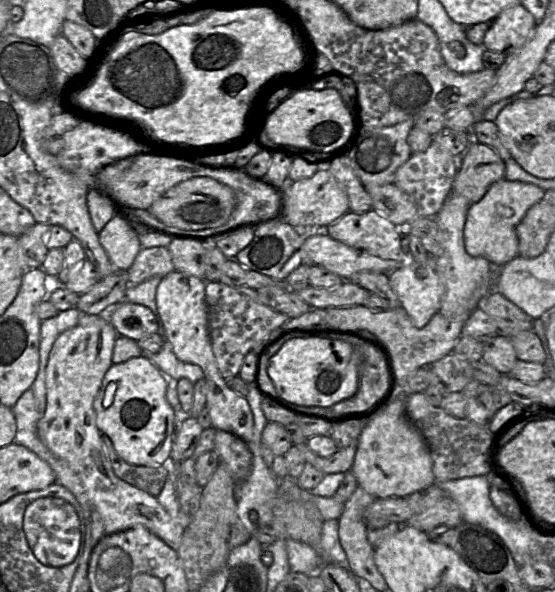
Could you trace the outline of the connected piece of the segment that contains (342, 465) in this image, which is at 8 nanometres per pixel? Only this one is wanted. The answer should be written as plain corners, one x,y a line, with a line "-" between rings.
307,442
297,444
305,461
324,474
347,473
351,470
354,462
357,445
350,445
346,448
338,449
329,457
321,457
315,454
307,445

